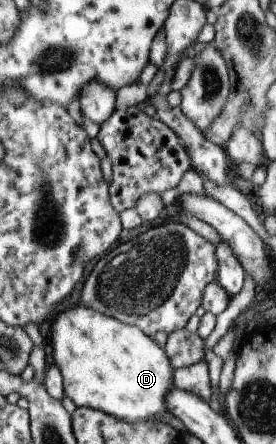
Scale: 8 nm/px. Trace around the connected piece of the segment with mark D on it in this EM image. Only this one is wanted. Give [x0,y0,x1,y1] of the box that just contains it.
[50,304,173,423]

